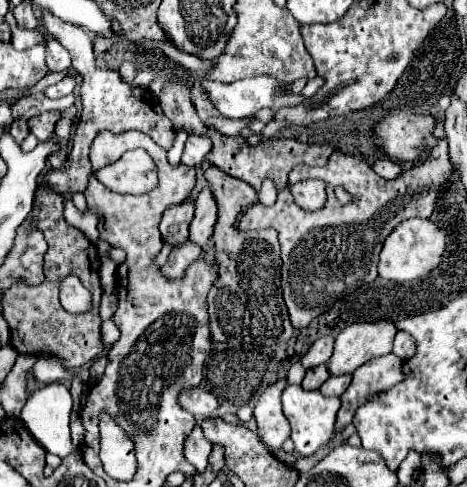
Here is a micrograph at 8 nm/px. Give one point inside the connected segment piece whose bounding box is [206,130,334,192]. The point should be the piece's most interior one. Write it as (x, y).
(274, 158)

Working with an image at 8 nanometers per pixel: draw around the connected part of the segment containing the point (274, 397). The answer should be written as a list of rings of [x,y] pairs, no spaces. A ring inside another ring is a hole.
[[[278,380],[276,384],[268,386],[260,394],[258,404],[254,406],[258,436],[272,450],[280,450],[282,444],[290,438],[290,424],[282,414],[282,404],[280,404],[280,396],[284,388],[286,388],[286,380]]]

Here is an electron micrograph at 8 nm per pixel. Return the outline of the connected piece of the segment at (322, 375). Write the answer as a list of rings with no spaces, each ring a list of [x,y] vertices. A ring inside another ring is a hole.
[[[324,364],[316,366],[316,368],[310,368],[310,370],[306,370],[306,376],[302,380],[302,388],[304,390],[318,390],[328,378],[330,378],[330,374],[328,374]]]

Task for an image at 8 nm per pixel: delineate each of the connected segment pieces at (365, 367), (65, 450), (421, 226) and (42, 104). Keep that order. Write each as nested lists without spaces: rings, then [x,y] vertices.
[[[388,354],[382,358],[372,358],[370,362],[362,364],[352,374],[352,382],[346,392],[340,396],[342,408],[338,410],[334,434],[342,432],[352,420],[358,406],[366,404],[372,396],[392,388],[394,384],[402,382],[402,360],[396,354]]]
[[[52,382],[28,398],[26,406],[22,408],[20,420],[28,428],[28,432],[40,442],[40,446],[44,446],[46,452],[52,452],[52,454],[58,454],[60,458],[66,458],[70,452],[74,452],[72,440],[70,440],[70,428],[68,428],[70,414],[72,414],[70,390],[62,382]]]
[[[410,218],[406,222],[400,222],[394,232],[386,238],[384,248],[380,252],[380,264],[378,264],[378,274],[384,280],[392,282],[408,282],[408,280],[418,280],[426,278],[430,270],[434,270],[442,260],[446,252],[446,234],[432,222],[432,220],[422,220],[422,218]]]
[[[34,92],[34,94],[30,94],[30,96],[26,96],[26,98],[20,98],[14,106],[12,106],[12,116],[14,118],[32,118],[32,116],[36,116],[36,114],[42,114],[42,112],[48,112],[48,110],[66,110],[66,108],[70,108],[72,104],[74,104],[74,100],[76,100],[76,96],[74,94],[70,94],[70,96],[64,96],[64,98],[60,98],[60,100],[50,100],[50,98],[46,98],[44,94],[40,94],[40,92]]]

